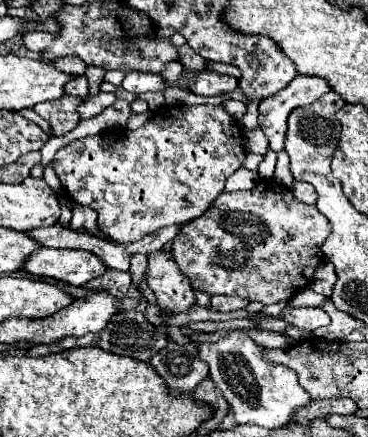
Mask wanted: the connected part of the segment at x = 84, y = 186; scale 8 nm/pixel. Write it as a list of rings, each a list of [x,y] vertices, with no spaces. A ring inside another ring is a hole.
[[[172,105],[172,107],[166,107],[166,117],[162,117],[160,113],[154,113],[150,117],[150,121],[140,127],[138,131],[130,131],[130,129],[114,129],[114,131],[102,131],[98,135],[88,135],[84,139],[78,139],[70,145],[64,145],[62,149],[56,151],[54,155],[54,171],[60,179],[60,183],[64,185],[68,197],[78,203],[78,205],[84,205],[84,207],[92,207],[96,213],[98,213],[98,227],[100,231],[104,231],[112,241],[116,243],[134,243],[134,241],[140,241],[144,239],[144,235],[150,235],[152,231],[158,231],[162,227],[170,227],[170,225],[184,225],[184,223],[190,223],[192,219],[200,217],[208,207],[210,203],[224,191],[224,181],[228,175],[232,175],[236,169],[242,167],[242,161],[246,157],[246,151],[242,147],[242,143],[238,143],[234,139],[232,133],[228,131],[242,131],[242,127],[238,125],[238,121],[234,117],[230,117],[222,107],[218,105]]]

